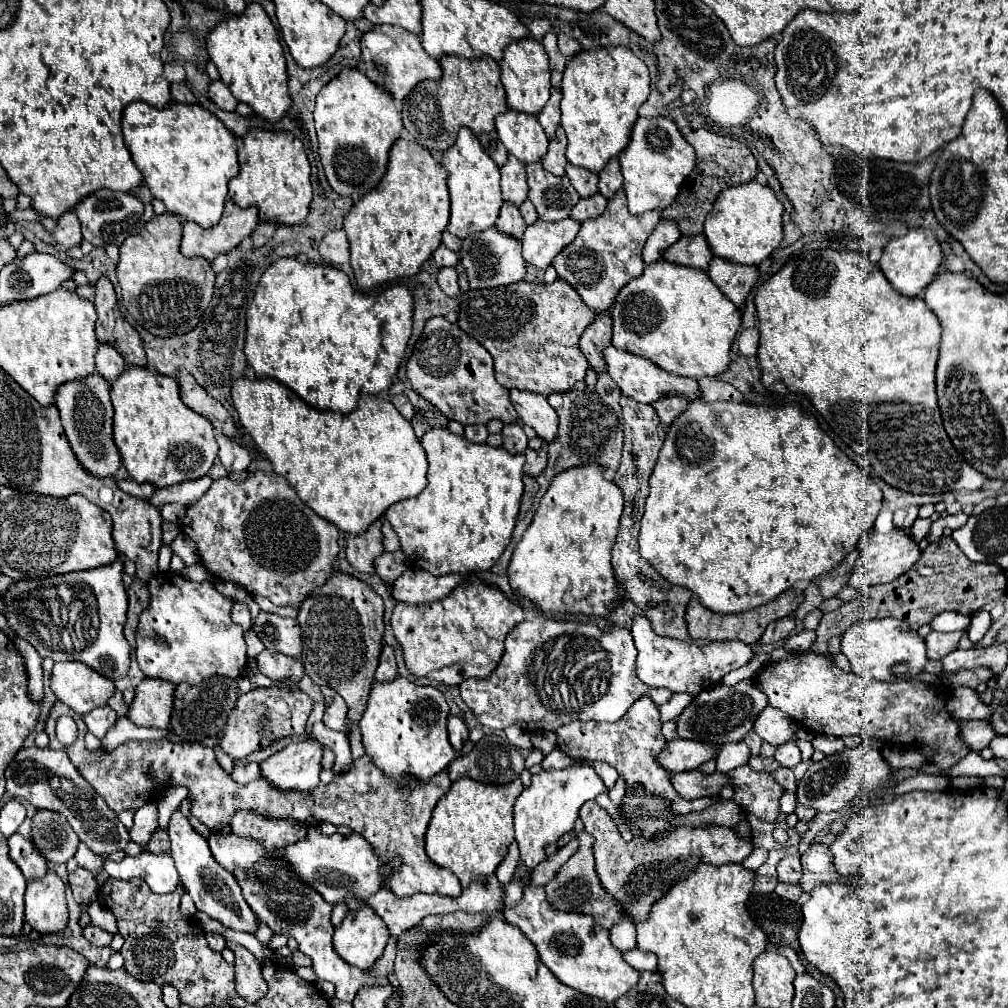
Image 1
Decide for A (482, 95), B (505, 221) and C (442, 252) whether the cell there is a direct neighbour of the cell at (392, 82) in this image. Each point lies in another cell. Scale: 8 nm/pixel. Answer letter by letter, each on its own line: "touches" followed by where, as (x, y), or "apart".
A: touches (424, 80)
B: apart
C: apart

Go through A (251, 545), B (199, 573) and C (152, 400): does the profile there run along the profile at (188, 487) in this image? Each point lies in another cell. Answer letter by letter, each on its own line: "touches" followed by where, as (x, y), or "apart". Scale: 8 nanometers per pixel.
A: touches (203, 494)
B: apart
C: touches (183, 481)

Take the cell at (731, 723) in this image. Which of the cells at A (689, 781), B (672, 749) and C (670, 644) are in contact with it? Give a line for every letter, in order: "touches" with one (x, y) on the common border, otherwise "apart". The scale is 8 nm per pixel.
A: apart
B: touches (698, 741)
C: touches (705, 689)

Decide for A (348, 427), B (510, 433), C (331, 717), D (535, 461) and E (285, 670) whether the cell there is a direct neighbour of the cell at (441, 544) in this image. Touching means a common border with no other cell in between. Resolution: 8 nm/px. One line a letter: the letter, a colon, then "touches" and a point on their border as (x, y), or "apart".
A: touches (424, 486)
B: touches (510, 452)
C: apart
D: touches (523, 463)
E: apart

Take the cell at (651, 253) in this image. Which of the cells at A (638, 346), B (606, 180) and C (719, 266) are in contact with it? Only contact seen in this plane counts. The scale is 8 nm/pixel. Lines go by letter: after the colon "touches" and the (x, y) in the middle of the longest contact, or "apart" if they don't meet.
A: touches (654, 262)
B: apart
C: apart

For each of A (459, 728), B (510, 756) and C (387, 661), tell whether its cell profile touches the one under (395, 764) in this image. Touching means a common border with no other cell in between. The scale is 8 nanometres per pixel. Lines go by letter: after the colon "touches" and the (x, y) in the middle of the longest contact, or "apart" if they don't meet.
A: touches (447, 736)
B: touches (451, 761)
C: touches (386, 680)

